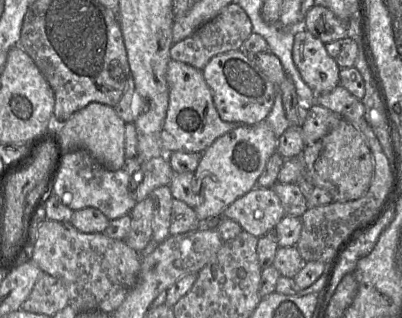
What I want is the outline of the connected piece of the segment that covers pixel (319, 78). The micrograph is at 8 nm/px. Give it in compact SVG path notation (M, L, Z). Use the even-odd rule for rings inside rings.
M302 25L294 37L292 59L302 80L315 94L331 92L339 85L341 68L328 54L325 44Z

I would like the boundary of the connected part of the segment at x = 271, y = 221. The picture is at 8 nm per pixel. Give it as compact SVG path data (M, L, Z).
M255 186L230 204L220 218L236 221L242 230L259 238L274 230L284 216L281 201L272 188Z

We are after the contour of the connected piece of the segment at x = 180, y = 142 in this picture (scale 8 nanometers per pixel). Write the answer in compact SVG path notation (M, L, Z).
M170 60L166 79L169 104L161 130L164 151L203 153L218 137L239 126L247 126L238 122L225 122L220 118L213 102L212 92L201 70L180 61Z

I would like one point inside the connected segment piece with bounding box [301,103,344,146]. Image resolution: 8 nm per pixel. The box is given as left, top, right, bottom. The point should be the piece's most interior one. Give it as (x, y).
(320, 121)

